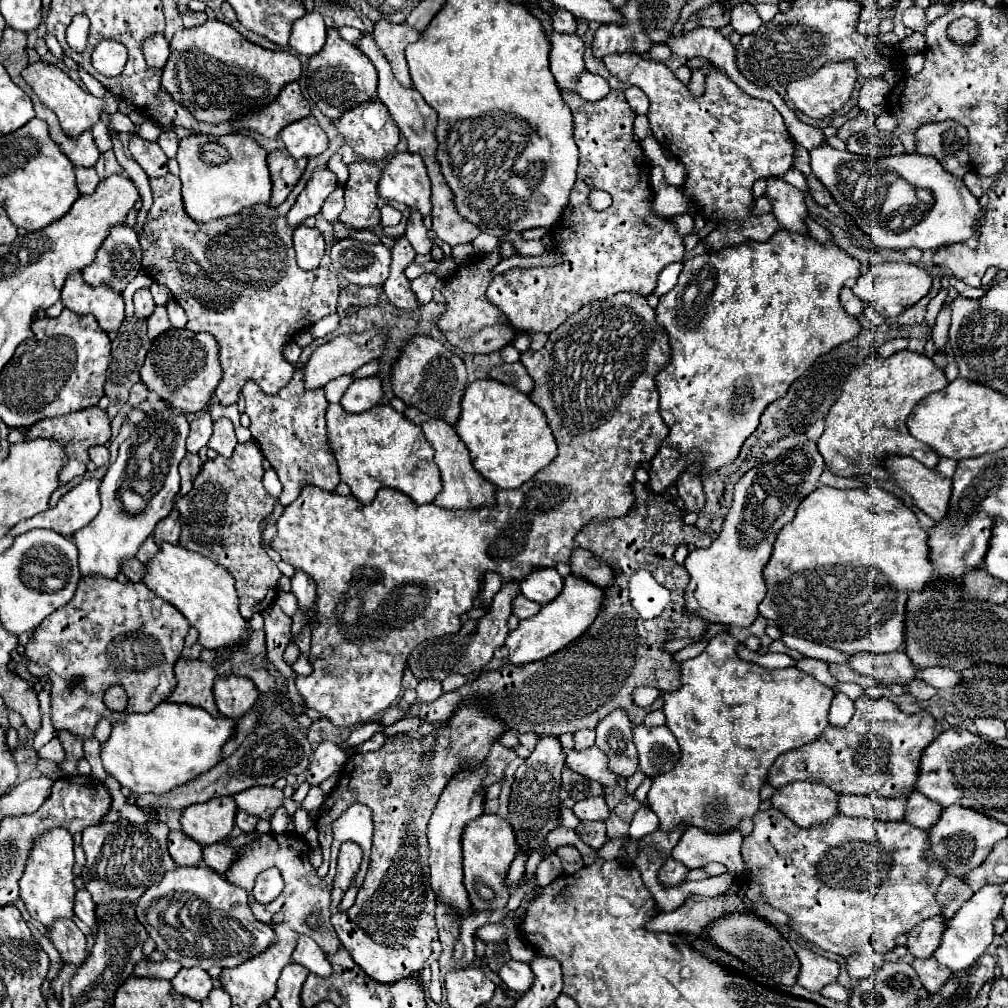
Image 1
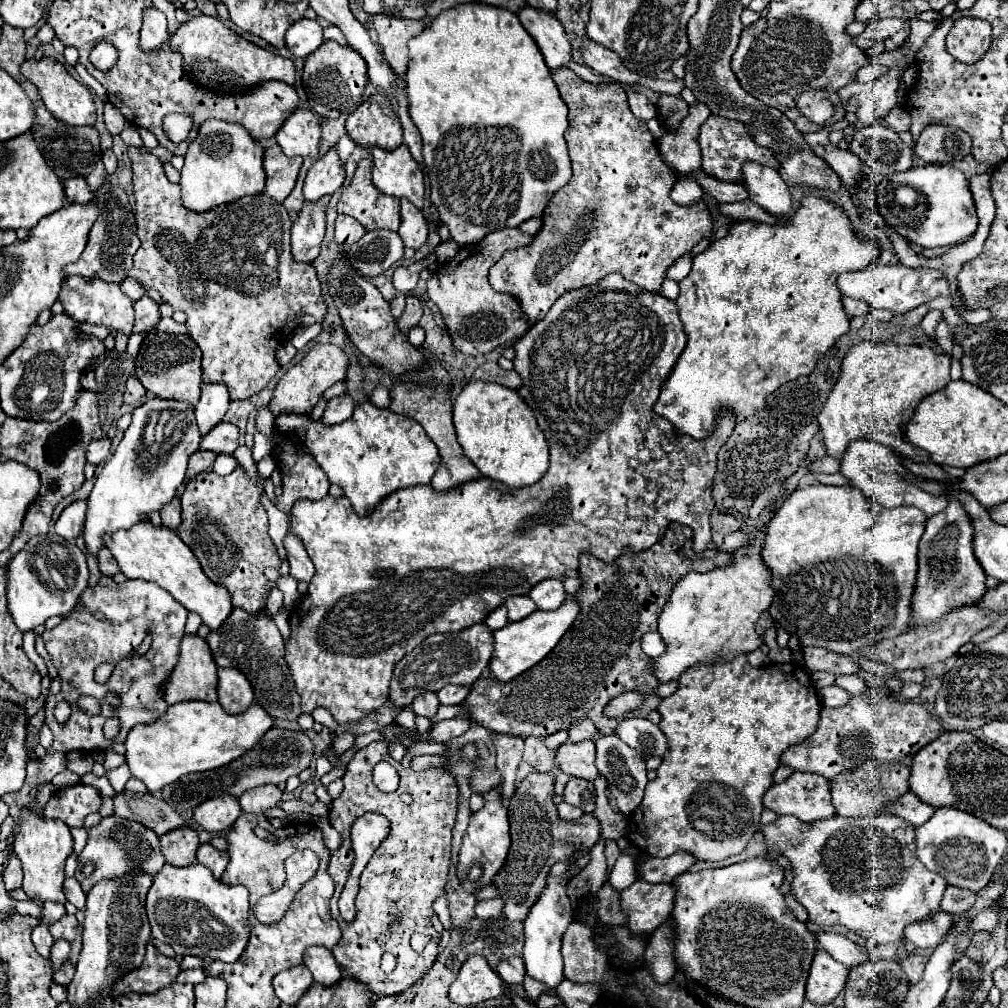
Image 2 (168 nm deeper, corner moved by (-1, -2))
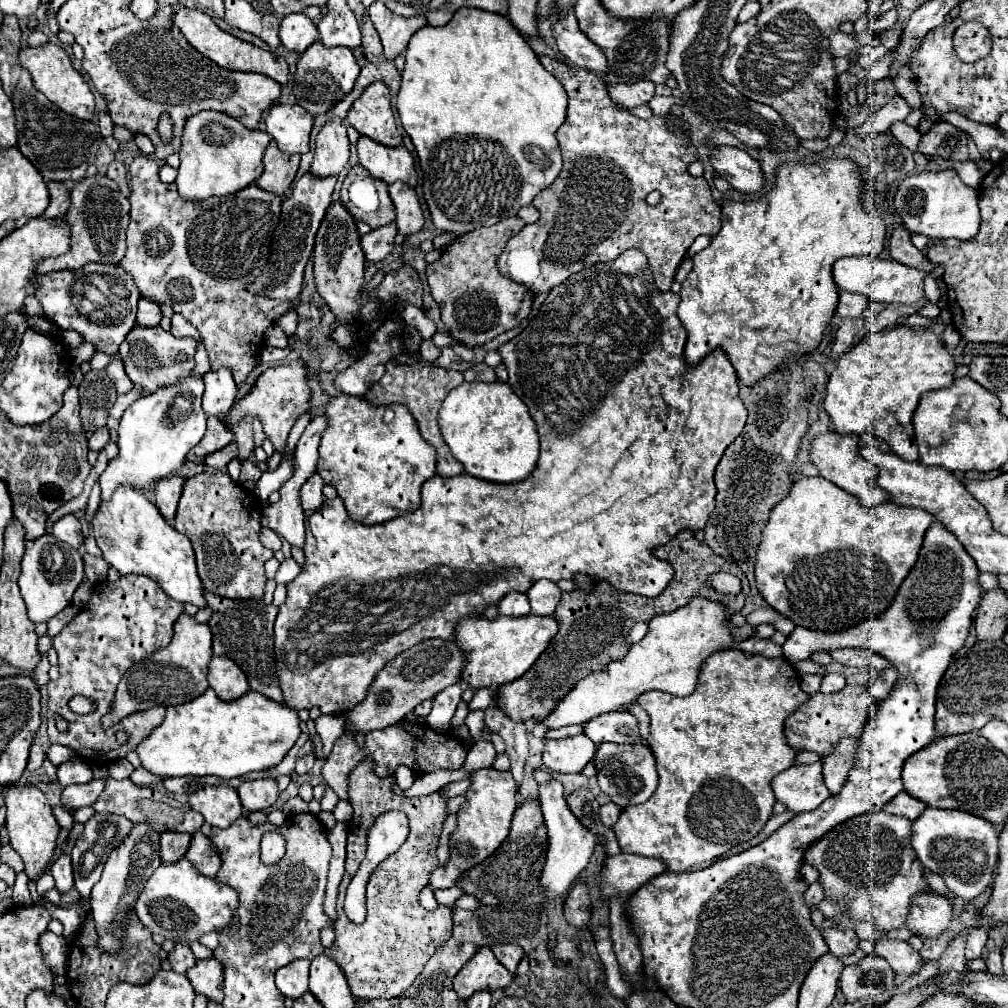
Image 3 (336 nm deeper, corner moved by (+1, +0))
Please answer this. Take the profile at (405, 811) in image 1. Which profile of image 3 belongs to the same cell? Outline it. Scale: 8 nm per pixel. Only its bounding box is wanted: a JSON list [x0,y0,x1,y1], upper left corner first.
[325,760,453,1000]

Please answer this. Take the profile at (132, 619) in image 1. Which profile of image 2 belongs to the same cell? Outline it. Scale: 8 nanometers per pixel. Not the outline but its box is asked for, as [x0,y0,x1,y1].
[41,574,187,752]

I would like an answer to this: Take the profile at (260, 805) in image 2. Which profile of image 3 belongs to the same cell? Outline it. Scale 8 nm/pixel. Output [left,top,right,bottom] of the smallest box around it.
[239,778,279,812]

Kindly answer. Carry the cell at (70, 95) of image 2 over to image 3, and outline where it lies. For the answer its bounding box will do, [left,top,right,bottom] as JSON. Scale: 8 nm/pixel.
[19,44,95,120]

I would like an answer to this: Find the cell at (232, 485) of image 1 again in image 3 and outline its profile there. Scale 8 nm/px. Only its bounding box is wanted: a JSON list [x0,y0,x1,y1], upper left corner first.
[173,472,273,598]

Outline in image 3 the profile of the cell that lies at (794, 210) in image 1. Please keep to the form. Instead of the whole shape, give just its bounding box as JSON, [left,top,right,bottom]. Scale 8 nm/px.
[709,146,763,194]

